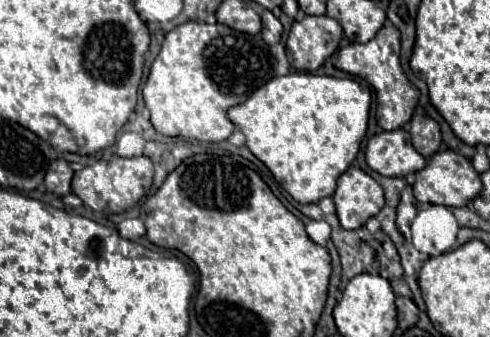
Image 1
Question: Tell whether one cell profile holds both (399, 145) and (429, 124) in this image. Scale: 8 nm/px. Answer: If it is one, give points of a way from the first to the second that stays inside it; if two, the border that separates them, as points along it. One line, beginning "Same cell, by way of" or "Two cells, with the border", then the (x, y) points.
Two cells, with the border (407, 128), (414, 149), (427, 160)

